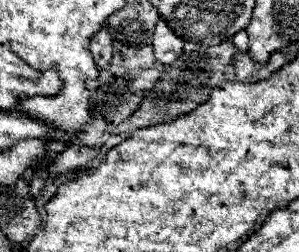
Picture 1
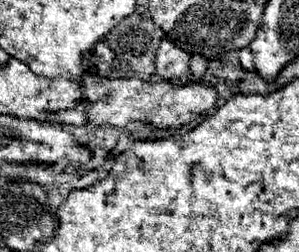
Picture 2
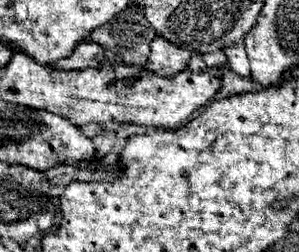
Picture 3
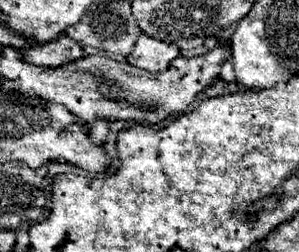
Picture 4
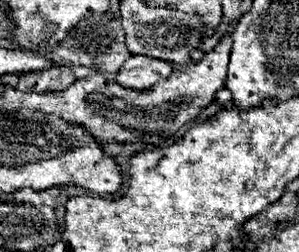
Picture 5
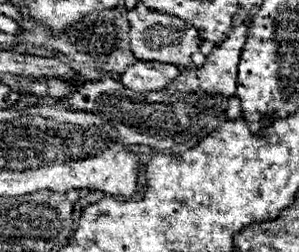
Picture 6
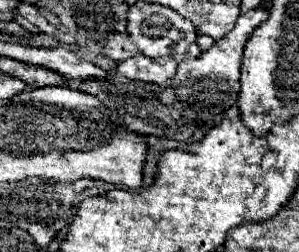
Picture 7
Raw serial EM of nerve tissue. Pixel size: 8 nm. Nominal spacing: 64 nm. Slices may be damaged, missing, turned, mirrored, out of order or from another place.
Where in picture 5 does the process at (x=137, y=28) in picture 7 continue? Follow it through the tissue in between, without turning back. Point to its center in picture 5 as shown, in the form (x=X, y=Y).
(x=169, y=35)

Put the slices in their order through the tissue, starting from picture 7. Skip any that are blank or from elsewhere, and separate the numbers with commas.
7, 6, 5, 4, 3, 2, 1

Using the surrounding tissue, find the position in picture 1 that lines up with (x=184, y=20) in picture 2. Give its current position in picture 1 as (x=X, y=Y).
(x=177, y=12)

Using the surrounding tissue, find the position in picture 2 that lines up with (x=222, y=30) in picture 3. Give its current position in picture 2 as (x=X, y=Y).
(x=225, y=37)

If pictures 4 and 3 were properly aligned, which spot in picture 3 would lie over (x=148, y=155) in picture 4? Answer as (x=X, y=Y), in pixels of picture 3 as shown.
(x=163, y=162)

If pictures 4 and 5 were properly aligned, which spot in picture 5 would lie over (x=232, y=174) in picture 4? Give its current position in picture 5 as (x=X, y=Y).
(x=236, y=183)

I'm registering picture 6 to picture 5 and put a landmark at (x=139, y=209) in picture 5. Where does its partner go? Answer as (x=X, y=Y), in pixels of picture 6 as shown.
(x=149, y=210)

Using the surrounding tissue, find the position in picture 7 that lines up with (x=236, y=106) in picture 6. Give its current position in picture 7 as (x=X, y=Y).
(x=237, y=99)

